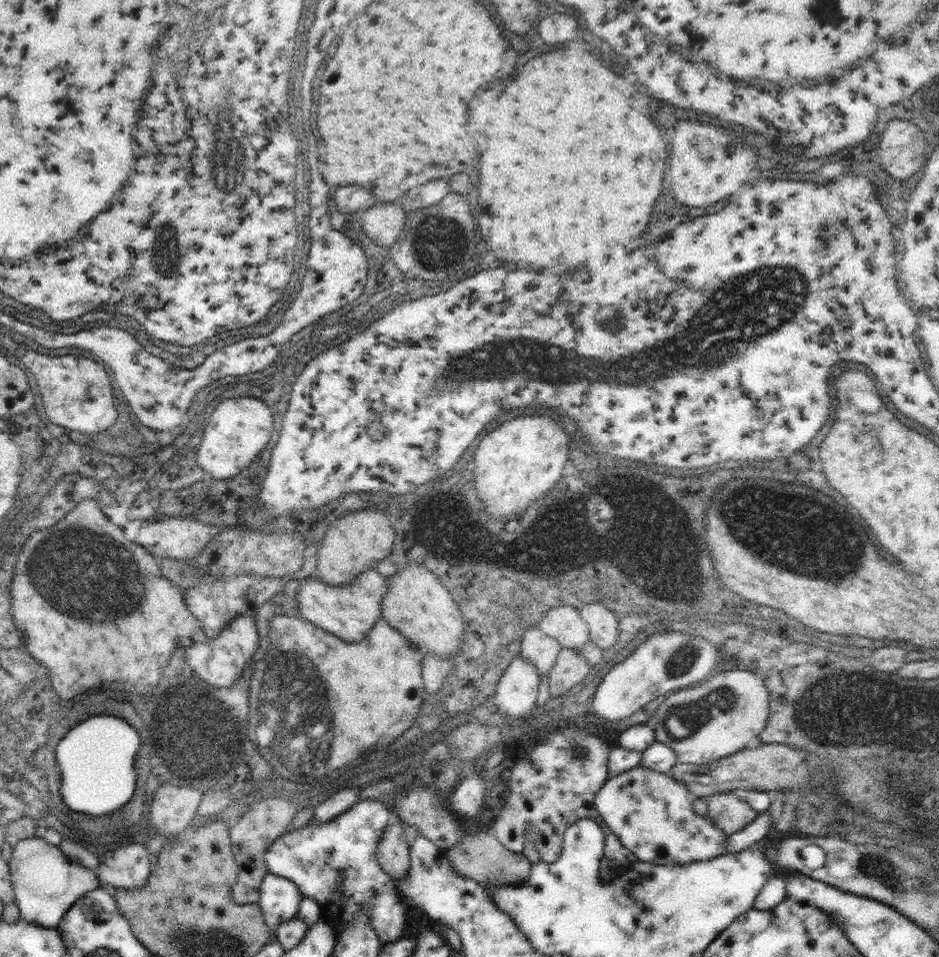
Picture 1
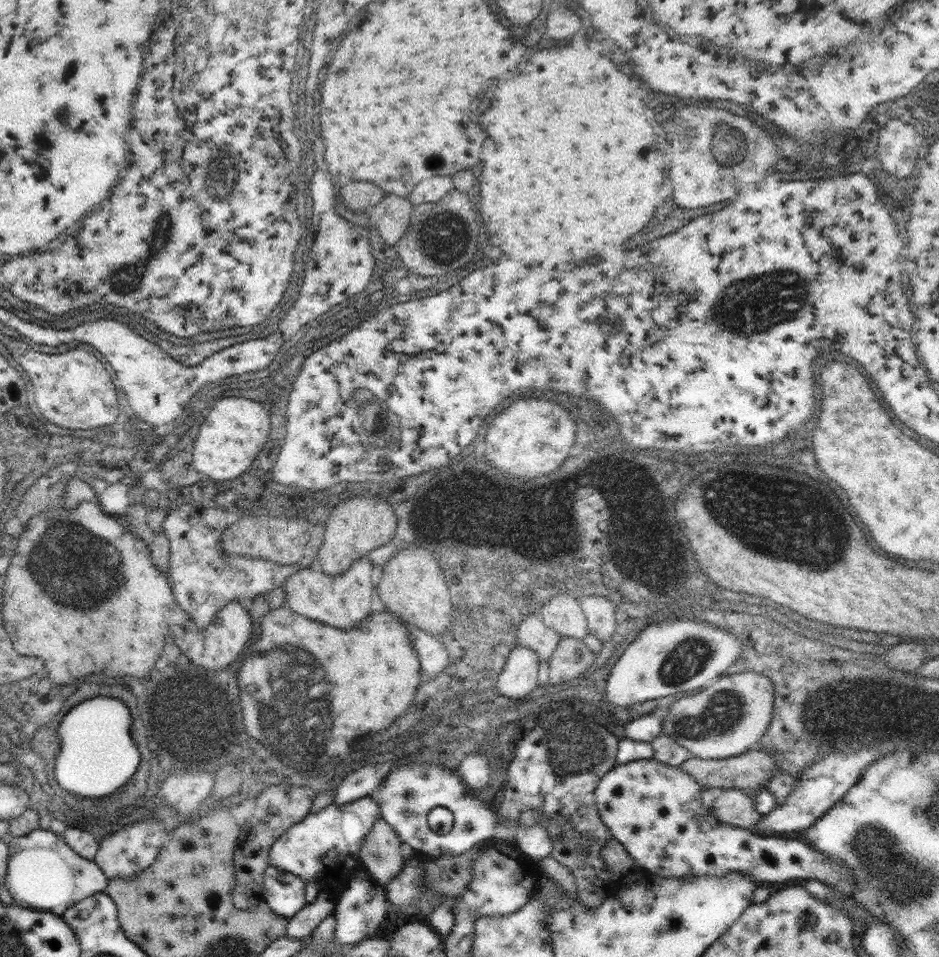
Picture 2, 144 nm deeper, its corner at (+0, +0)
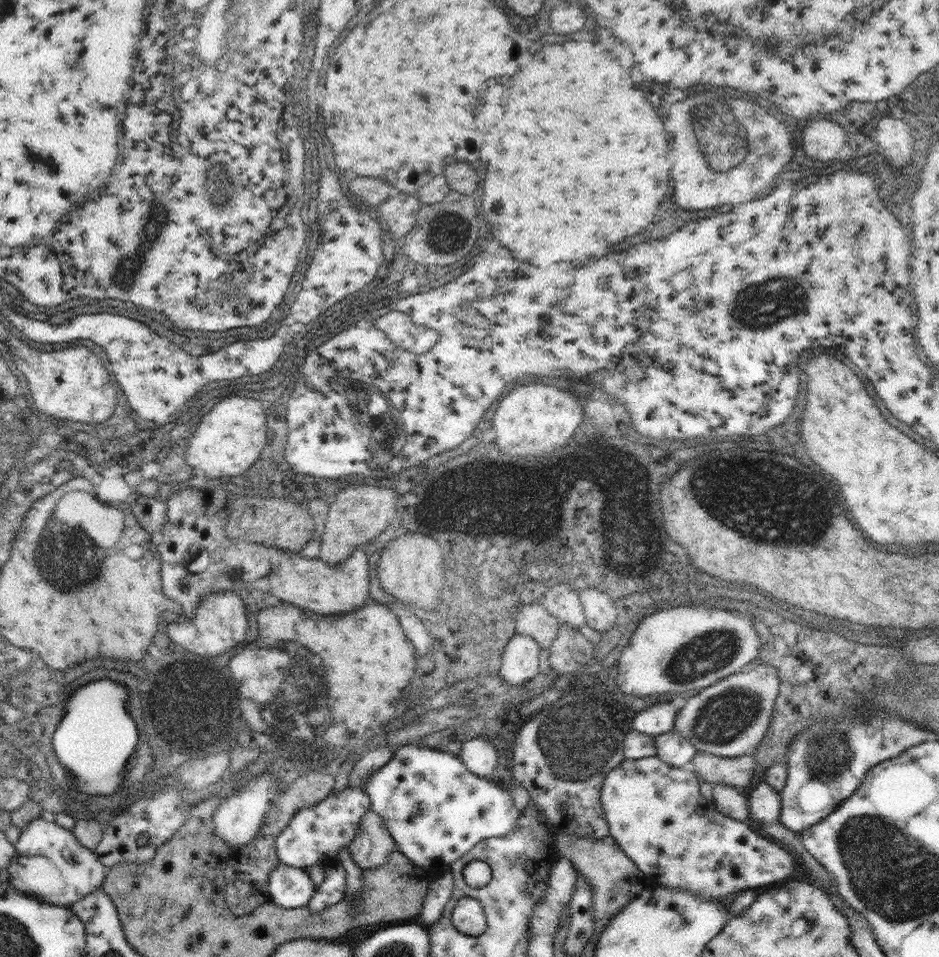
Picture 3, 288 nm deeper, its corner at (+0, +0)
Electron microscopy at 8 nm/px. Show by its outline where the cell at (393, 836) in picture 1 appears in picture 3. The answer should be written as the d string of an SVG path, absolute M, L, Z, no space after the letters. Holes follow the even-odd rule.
M369 810L361 818L359 832L355 834L355 838L347 850L351 852L353 862L357 866L361 866L363 870L377 870L379 866L383 866L389 860L389 854L395 846L397 844L389 836L379 814Z

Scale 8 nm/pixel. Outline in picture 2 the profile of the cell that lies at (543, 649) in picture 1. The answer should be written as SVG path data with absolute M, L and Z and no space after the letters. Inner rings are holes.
M529 614L521 620L517 628L517 646L523 646L537 654L539 662L549 662L557 644L559 644L559 634L545 626L539 614Z

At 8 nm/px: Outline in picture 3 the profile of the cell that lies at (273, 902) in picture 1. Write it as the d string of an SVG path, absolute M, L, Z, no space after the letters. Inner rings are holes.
M277 864L277 868L269 872L267 894L275 906L285 910L299 910L309 904L315 888L305 870Z

